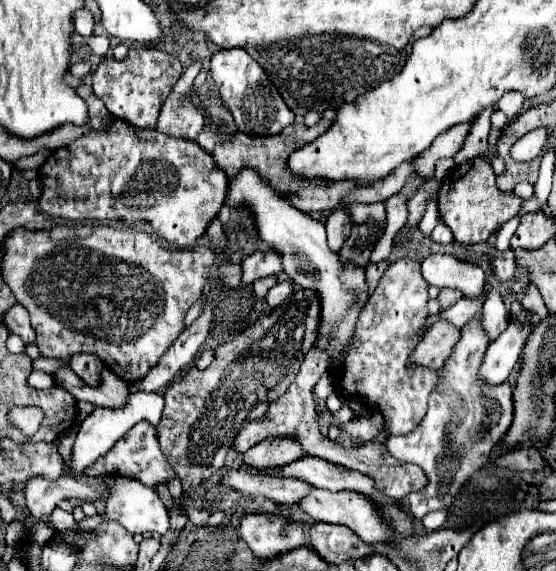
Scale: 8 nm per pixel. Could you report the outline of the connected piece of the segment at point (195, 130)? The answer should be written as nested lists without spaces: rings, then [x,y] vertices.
[[[191,64],[179,78],[179,82],[173,86],[171,94],[161,106],[157,130],[167,136],[177,136],[185,140],[195,140],[197,134],[203,130],[203,116],[195,108],[193,102],[189,102],[191,86],[195,76],[201,72],[201,64]]]

